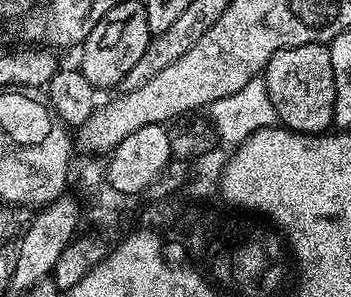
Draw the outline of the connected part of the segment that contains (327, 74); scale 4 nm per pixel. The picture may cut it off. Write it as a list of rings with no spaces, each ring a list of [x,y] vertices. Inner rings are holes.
[[[310,43],[287,47],[267,62],[267,92],[282,126],[304,135],[326,132],[335,121],[335,78],[331,52],[324,44]],[[328,126],[328,127],[327,127]]]

